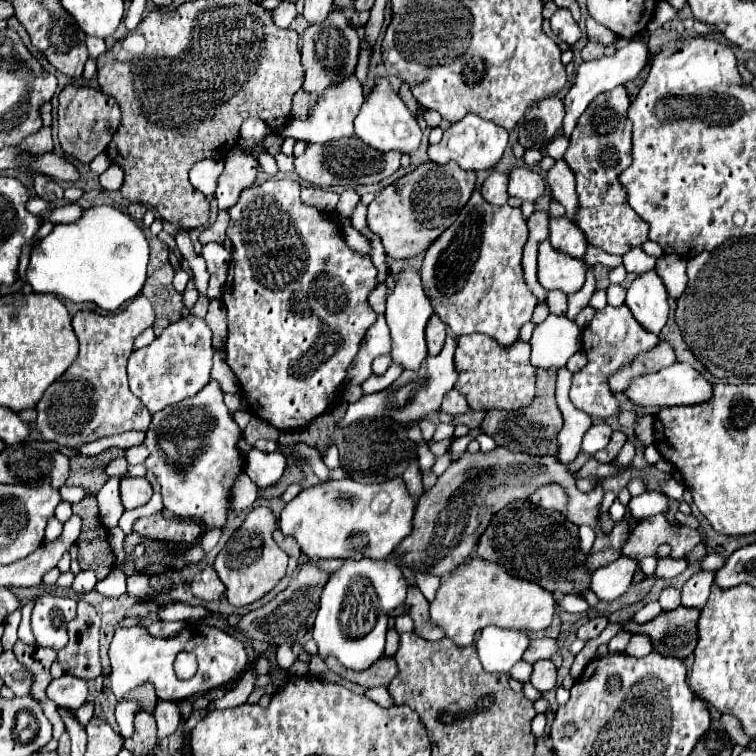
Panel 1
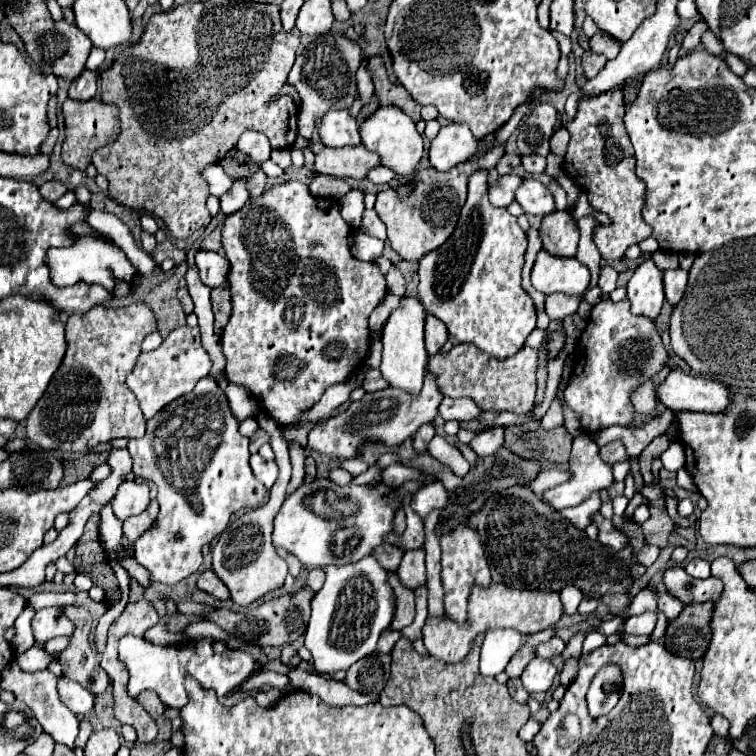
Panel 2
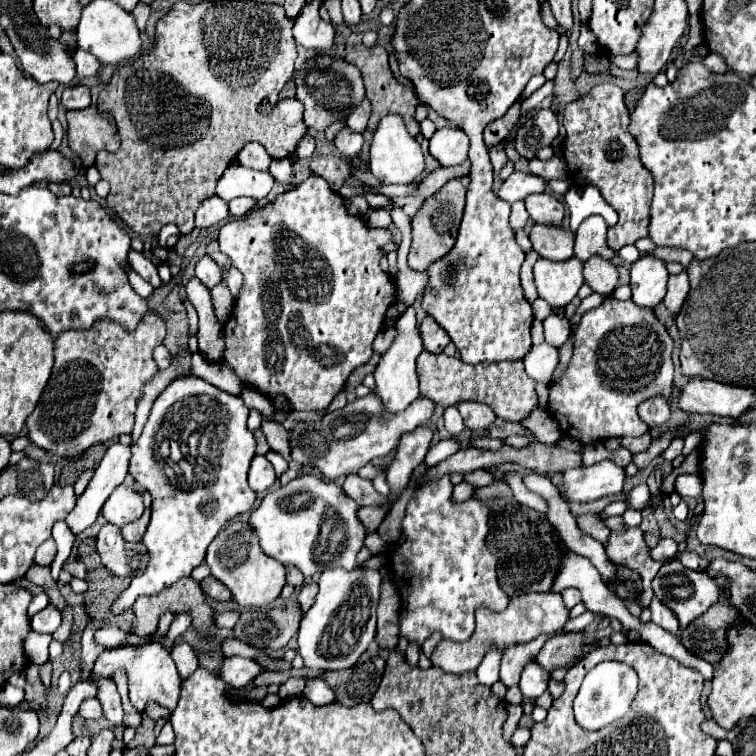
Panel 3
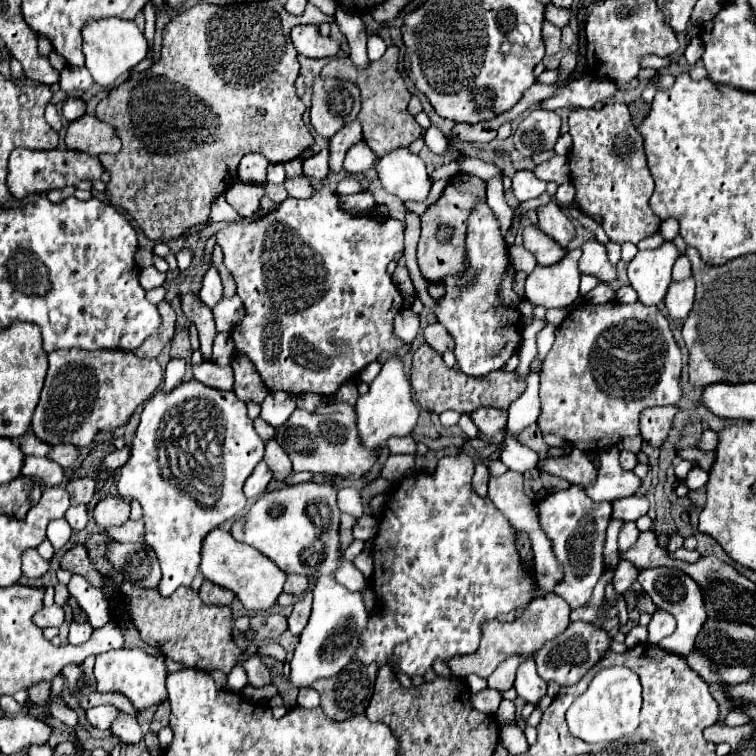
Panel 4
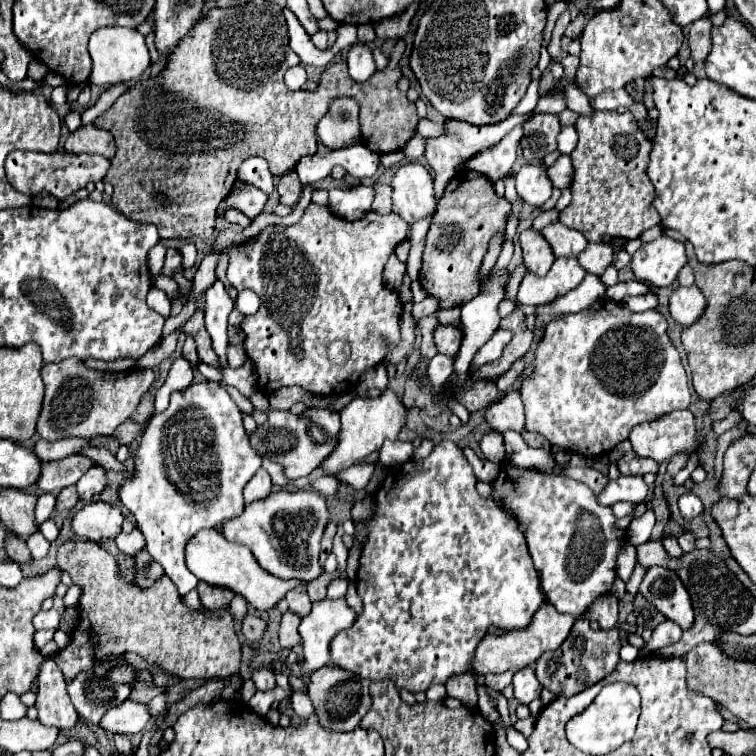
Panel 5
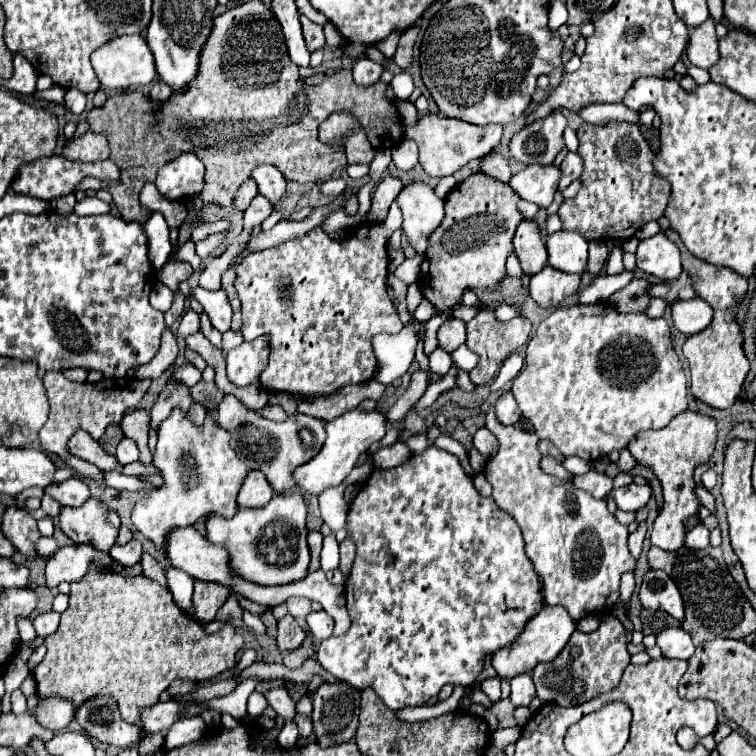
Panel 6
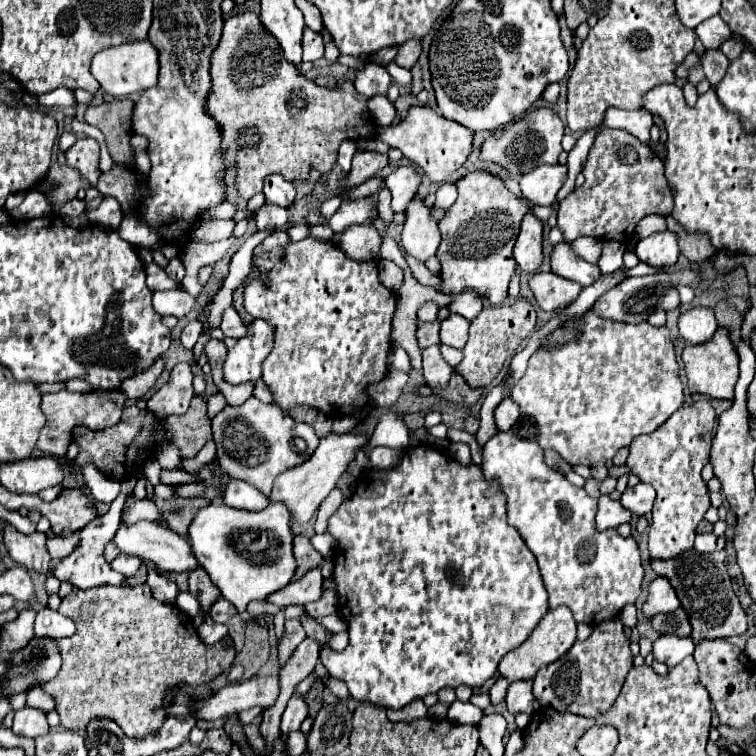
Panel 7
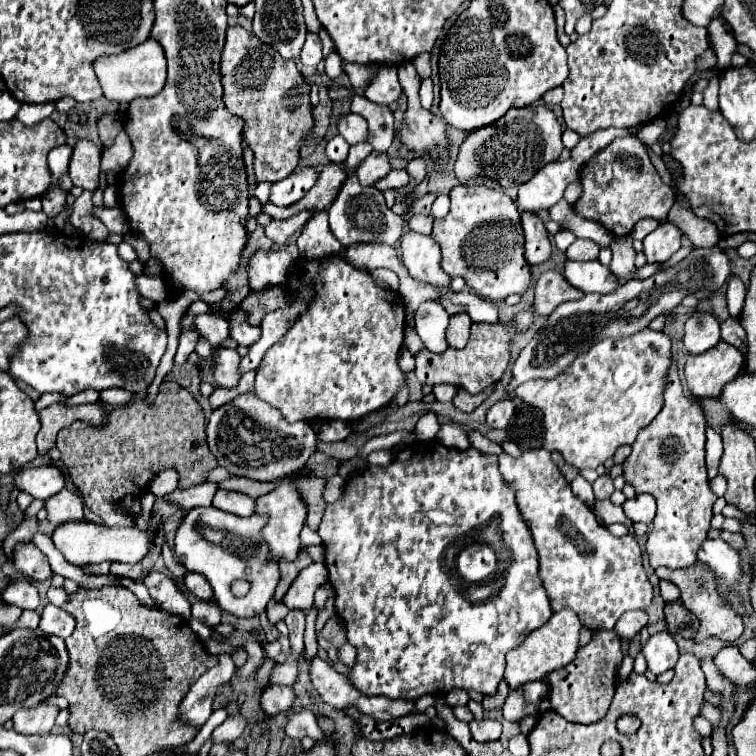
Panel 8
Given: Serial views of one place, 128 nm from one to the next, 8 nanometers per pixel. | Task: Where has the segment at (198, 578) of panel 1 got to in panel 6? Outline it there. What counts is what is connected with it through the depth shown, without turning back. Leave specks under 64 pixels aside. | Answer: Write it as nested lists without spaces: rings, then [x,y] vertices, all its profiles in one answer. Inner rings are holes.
[[[194,582],[194,608],[196,608],[196,618],[200,622],[212,622],[216,612],[222,608],[226,598],[230,596],[230,588],[224,584],[214,584],[214,582]]]

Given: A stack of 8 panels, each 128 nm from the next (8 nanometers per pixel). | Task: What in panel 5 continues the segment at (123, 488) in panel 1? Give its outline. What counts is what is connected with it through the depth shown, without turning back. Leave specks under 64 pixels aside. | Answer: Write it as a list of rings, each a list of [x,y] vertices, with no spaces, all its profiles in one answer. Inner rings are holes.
[[[92,502],[84,506],[72,518],[72,528],[80,538],[100,542],[104,538],[114,538],[120,534],[124,514],[118,506],[106,502]]]

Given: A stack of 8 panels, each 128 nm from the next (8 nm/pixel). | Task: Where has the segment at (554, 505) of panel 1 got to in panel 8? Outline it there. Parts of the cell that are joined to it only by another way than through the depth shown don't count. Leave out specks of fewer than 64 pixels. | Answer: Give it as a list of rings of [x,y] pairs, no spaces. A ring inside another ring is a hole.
[[[636,494],[634,498],[626,500],[622,504],[624,514],[632,520],[632,522],[644,522],[650,524],[654,520],[656,514],[656,502],[652,494]]]

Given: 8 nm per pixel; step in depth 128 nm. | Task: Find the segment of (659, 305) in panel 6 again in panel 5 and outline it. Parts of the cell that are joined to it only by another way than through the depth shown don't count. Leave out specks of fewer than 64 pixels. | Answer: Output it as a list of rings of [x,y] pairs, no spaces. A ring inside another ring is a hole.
[[[648,292],[648,294],[642,294],[642,296],[626,296],[624,306],[630,308],[630,310],[636,310],[636,312],[646,312],[650,308],[656,308],[658,300],[656,300],[656,294]]]

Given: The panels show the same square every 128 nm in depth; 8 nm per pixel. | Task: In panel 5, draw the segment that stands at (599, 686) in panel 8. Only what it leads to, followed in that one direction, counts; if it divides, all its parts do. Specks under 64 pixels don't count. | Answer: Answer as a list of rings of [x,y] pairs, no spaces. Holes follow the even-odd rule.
[[[578,618],[572,626],[572,632],[568,634],[568,640],[564,640],[564,644],[560,644],[560,648],[556,650],[544,652],[544,656],[540,656],[534,662],[534,670],[540,684],[550,692],[554,692],[556,696],[574,696],[584,688],[602,680],[608,672],[612,672],[620,662],[618,652],[620,652],[620,638],[616,628],[592,630],[586,618]]]

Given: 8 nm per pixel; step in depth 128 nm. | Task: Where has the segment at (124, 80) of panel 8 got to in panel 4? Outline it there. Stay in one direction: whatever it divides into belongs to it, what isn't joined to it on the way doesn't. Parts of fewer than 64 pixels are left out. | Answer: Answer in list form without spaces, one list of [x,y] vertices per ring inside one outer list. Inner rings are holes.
[[[100,18],[100,20],[88,20],[88,24],[82,28],[82,52],[86,56],[86,68],[90,70],[92,78],[100,86],[110,86],[116,78],[122,74],[128,74],[138,62],[146,58],[148,44],[144,34],[138,30],[138,26],[132,20],[124,18]]]

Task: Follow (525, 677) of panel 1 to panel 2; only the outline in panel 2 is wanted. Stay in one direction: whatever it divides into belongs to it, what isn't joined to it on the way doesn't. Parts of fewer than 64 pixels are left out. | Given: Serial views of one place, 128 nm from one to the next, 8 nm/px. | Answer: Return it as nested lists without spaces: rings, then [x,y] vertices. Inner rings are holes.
[[[548,628],[548,630],[544,630],[544,632],[538,632],[538,634],[534,634],[534,636],[530,636],[530,638],[522,644],[522,648],[512,656],[512,660],[508,662],[506,674],[508,674],[510,678],[522,676],[524,668],[526,668],[528,662],[534,658],[534,648],[536,648],[540,642],[550,640],[552,636],[554,636],[554,628]]]

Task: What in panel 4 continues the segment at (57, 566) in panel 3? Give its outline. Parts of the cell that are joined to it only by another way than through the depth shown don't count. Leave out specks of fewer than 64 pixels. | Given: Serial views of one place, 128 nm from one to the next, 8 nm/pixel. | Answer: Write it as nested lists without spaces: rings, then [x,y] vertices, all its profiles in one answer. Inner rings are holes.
[[[64,518],[48,524],[48,540],[54,546],[54,552],[60,552],[64,548],[64,544],[70,540],[70,536],[72,536],[72,528],[68,526],[68,522]]]

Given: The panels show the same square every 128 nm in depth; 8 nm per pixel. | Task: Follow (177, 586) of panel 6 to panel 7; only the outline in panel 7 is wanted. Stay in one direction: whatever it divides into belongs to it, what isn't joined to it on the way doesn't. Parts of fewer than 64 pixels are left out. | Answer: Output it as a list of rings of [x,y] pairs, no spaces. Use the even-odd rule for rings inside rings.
[[[178,592],[178,596],[176,596],[176,606],[182,610],[182,612],[186,612],[188,616],[196,616],[196,614],[200,614],[200,604],[190,596],[190,592]]]

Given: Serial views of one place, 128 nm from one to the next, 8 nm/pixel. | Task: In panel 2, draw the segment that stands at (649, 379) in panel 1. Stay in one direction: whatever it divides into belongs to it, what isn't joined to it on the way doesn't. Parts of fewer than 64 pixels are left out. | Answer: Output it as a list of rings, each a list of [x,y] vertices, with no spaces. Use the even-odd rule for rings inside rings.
[[[674,368],[656,388],[656,396],[674,412],[722,412],[730,404],[732,394],[720,382]]]

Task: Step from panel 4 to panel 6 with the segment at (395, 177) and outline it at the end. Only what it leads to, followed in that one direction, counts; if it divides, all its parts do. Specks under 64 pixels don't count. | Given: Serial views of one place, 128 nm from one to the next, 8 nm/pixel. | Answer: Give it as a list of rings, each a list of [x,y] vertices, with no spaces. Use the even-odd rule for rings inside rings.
[[[414,180],[400,190],[396,202],[404,214],[402,230],[408,236],[410,246],[418,254],[424,254],[428,248],[430,232],[444,216],[444,200],[438,198],[434,188],[428,184]]]

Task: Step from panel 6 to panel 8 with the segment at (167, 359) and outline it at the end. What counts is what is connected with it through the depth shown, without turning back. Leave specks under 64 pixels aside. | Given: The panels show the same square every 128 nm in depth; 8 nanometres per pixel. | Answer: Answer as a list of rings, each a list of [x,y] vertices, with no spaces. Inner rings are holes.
[[[108,388],[100,394],[100,402],[104,400],[108,406],[124,406],[126,402],[130,402],[134,398],[134,392],[130,390],[122,390],[122,388]]]

